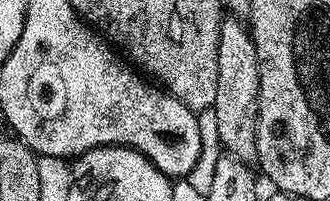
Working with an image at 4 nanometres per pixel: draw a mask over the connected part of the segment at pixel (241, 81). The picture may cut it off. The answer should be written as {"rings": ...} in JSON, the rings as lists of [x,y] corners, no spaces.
{"rings":[[[225,18],[219,27],[217,42],[217,98],[213,110],[217,114],[217,134],[222,151],[241,162],[254,165],[257,154],[257,118],[261,74],[257,70],[257,50],[250,29],[239,18]]]}

